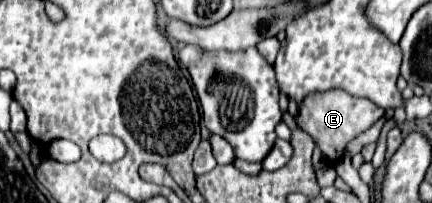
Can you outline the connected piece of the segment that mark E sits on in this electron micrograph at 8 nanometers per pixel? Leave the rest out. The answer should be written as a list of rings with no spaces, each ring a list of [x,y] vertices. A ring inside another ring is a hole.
[[[331,90],[327,94],[313,94],[311,98],[305,98],[303,104],[299,104],[297,126],[313,136],[329,162],[337,162],[343,156],[347,142],[371,128],[383,114],[385,110],[367,98],[355,98],[343,90]]]

